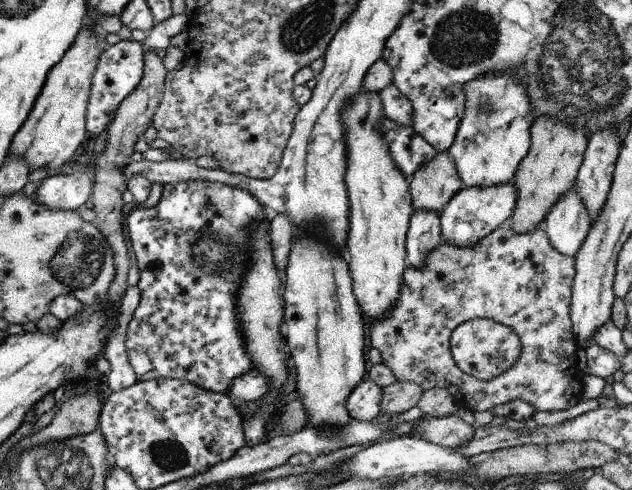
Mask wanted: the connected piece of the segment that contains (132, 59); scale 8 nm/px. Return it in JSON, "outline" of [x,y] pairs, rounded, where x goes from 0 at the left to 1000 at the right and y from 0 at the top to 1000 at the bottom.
{"outline":[[[204,78],[199,84],[188,84],[179,94],[168,94],[157,112],[150,145],[142,163],[141,200],[136,212],[136,235],[133,259],[138,271],[155,276],[172,247],[172,235],[185,222],[191,206],[217,178],[226,149],[226,100],[223,90]]]}

